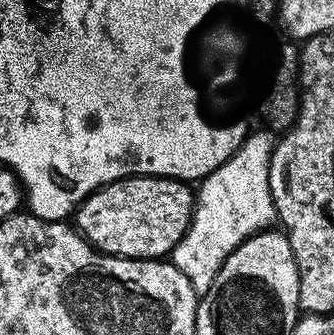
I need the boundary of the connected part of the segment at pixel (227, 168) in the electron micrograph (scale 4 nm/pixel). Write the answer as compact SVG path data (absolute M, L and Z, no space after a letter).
M267 128L253 129L238 149L214 172L199 183L194 194L193 223L200 222L200 230L189 228L172 249L172 265L190 280L197 295L205 294L214 284L214 276L222 264L247 238L267 230L277 221L276 205L270 192L268 165L278 141Z

